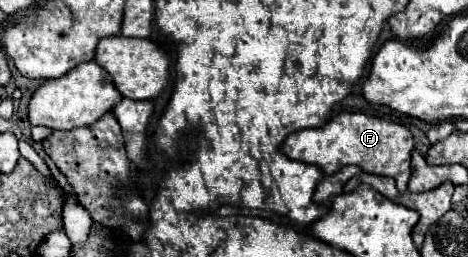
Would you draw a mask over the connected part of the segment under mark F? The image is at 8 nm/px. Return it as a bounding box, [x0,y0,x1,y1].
[281,112,413,194]

